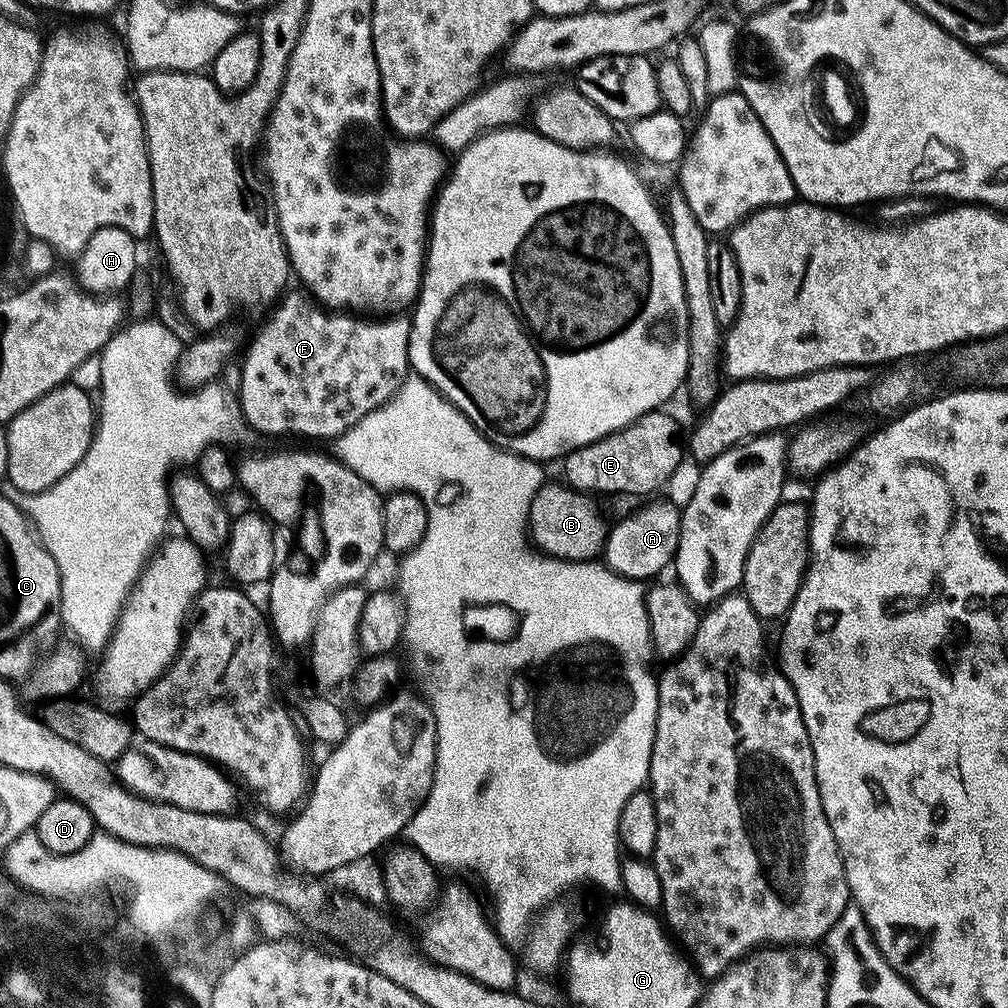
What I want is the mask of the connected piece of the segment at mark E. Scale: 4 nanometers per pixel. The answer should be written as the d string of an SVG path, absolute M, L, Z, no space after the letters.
M667 411L651 412L638 418L621 432L607 436L605 440L594 442L590 446L580 448L576 452L563 457L564 464L563 483L576 492L587 492L600 496L648 496L659 488L664 488L676 476L684 456L686 460L686 444L680 441L680 424L672 416L667 416Z

